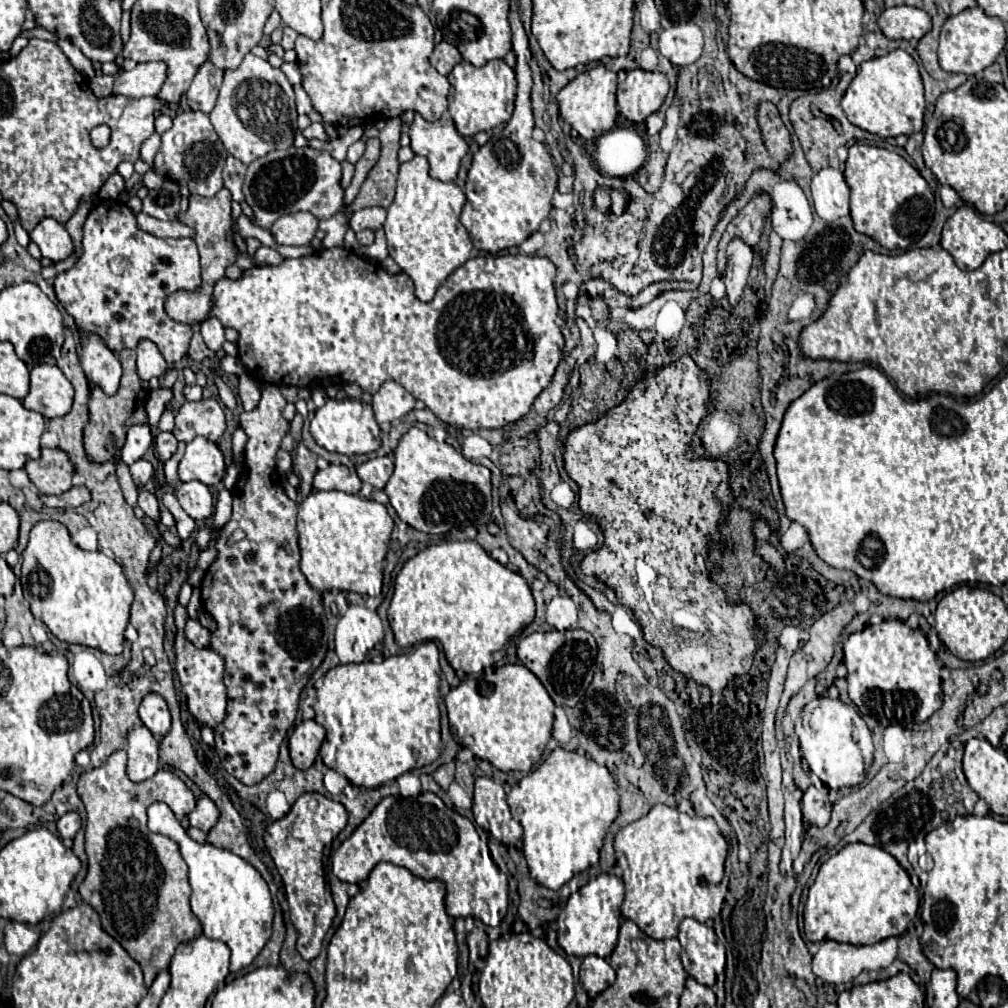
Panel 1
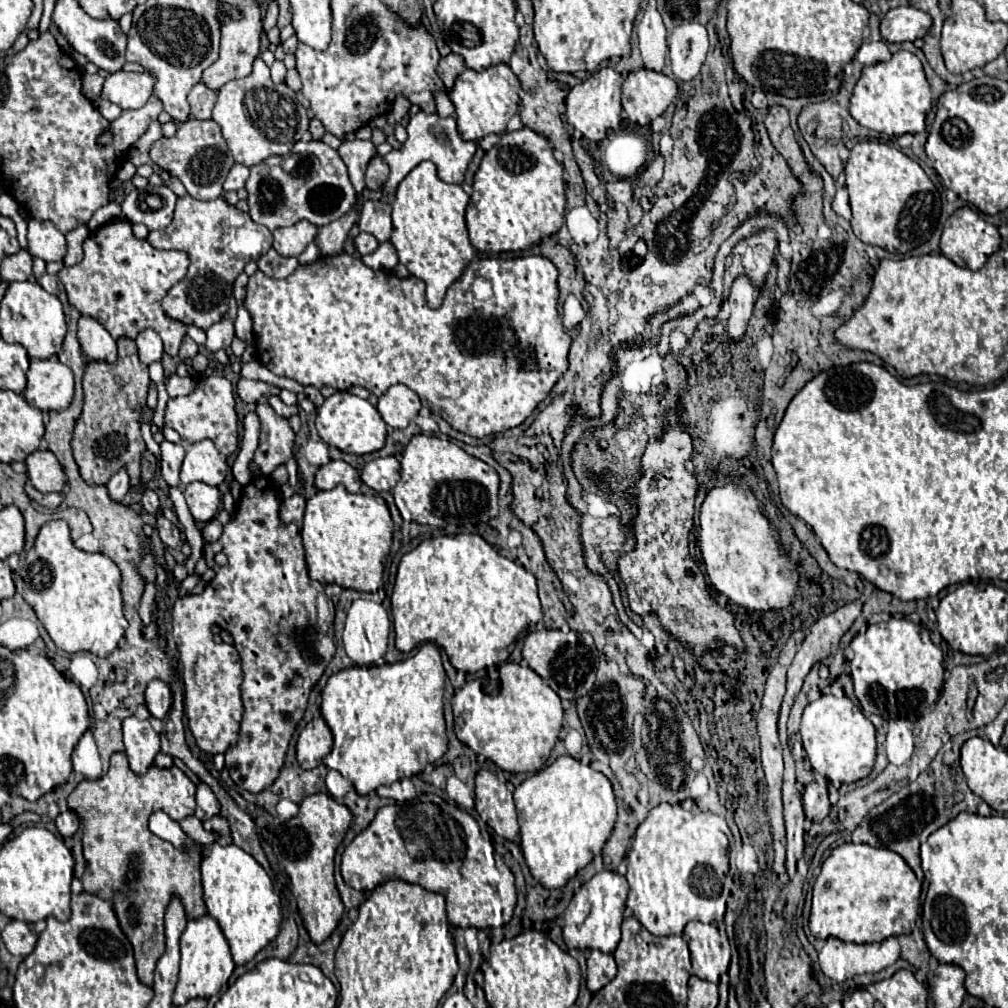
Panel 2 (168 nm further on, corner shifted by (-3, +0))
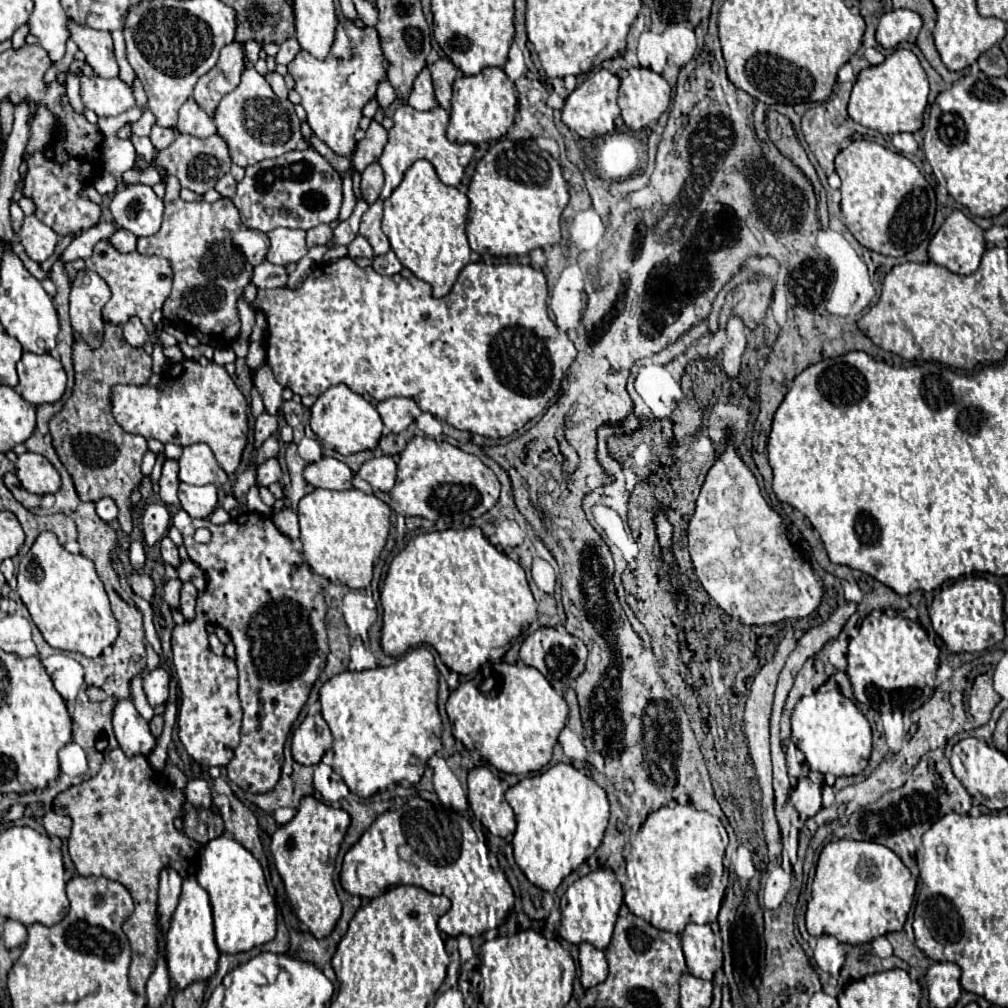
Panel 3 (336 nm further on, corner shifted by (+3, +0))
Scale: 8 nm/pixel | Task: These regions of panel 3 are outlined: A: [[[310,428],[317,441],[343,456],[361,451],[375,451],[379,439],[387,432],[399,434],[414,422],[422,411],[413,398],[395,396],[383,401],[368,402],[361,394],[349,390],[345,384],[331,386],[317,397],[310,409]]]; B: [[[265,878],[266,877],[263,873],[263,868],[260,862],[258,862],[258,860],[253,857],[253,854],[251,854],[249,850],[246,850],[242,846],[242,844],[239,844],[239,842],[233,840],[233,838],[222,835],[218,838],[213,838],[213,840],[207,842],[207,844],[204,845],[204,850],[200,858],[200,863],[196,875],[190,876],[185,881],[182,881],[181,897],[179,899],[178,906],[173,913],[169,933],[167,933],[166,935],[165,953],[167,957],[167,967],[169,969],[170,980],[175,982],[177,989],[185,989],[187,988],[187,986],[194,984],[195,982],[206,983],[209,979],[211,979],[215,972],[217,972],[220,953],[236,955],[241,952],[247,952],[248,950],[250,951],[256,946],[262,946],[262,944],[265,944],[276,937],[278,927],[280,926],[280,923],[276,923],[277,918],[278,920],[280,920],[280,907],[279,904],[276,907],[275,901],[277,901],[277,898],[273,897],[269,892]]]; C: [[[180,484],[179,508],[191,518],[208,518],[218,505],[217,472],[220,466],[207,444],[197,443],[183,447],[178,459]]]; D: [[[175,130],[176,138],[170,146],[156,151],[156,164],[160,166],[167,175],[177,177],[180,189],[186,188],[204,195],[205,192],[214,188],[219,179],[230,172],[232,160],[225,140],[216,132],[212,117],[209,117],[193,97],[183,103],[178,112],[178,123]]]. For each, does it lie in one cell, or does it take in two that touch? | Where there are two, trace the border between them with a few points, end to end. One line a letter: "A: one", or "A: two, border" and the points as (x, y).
A: two, border (375, 402), (376, 412), (385, 430)
B: two, border (195, 876), (198, 885), (208, 896), (214, 939), (220, 952)
C: two, border (180, 482), (184, 481), (194, 485), (216, 484)
D: two, border (177, 133), (190, 133), (199, 137), (206, 137), (209, 134), (216, 133)

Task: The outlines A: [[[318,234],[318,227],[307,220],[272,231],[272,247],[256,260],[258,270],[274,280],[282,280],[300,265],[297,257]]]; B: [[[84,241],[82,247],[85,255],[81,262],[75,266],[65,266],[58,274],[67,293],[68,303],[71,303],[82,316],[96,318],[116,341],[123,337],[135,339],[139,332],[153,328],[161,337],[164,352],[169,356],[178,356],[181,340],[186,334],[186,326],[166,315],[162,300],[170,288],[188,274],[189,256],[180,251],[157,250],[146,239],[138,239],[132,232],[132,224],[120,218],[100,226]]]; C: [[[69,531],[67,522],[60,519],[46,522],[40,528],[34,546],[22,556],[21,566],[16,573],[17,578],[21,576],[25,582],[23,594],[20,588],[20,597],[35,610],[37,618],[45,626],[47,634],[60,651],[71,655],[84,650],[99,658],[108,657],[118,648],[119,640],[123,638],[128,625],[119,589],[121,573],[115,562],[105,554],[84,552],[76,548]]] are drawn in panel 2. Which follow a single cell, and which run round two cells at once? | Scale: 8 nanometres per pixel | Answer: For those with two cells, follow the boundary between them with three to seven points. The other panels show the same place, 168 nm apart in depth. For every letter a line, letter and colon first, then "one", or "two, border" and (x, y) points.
A: two, border (271, 247), (280, 255), (296, 257)
B: one
C: one

